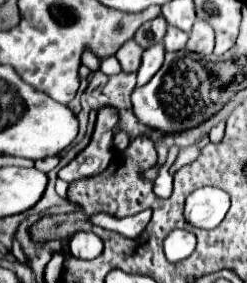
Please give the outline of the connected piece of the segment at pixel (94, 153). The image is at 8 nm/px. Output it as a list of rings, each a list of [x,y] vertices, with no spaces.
[[[101,107],[97,111],[95,131],[89,145],[59,171],[59,177],[65,181],[81,179],[103,173],[113,159],[113,133],[119,121],[119,111],[115,107]]]

